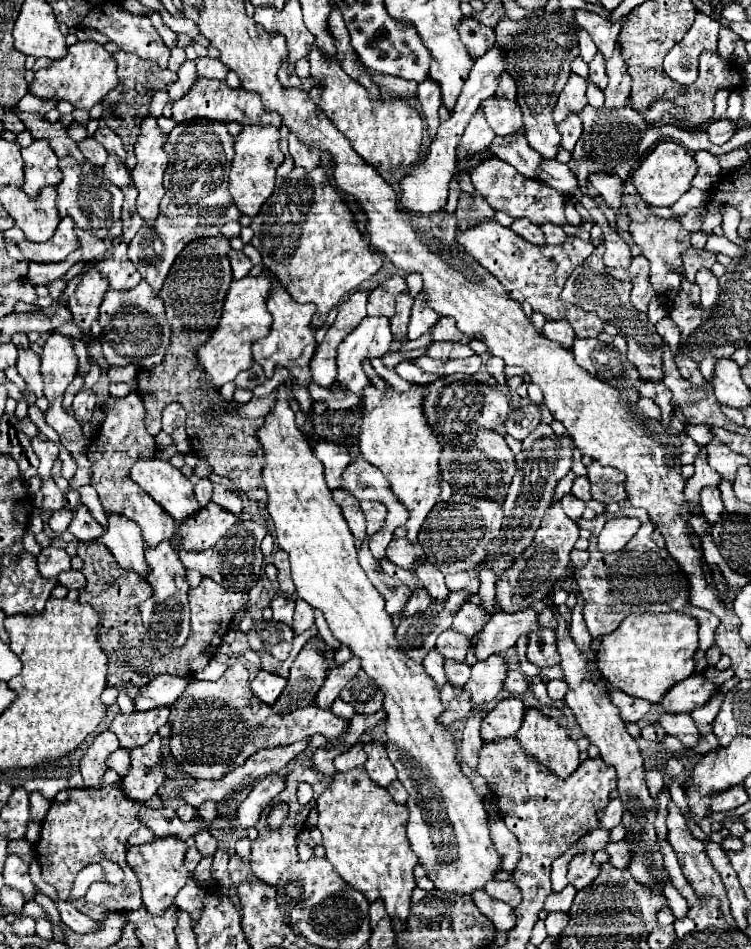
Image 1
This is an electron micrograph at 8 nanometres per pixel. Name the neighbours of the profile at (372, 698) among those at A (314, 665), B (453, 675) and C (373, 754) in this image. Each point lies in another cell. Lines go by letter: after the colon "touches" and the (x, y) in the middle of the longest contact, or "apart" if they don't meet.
A: apart
B: apart
C: apart

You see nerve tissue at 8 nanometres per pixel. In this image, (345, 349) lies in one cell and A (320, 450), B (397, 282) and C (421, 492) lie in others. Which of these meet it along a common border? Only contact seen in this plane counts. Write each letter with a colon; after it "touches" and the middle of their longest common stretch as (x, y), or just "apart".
A: apart
B: touches (378, 315)
C: touches (365, 389)

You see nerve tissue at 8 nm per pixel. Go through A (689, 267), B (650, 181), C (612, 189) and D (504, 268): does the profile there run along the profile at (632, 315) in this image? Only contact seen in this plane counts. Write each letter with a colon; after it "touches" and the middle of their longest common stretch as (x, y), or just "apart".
A: apart
B: apart
C: apart
D: touches (575, 303)

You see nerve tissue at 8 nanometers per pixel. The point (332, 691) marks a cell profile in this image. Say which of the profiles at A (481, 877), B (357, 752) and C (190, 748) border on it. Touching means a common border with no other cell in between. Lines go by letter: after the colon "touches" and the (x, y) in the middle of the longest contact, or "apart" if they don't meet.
A: touches (358, 659)
B: apart
C: touches (321, 707)

